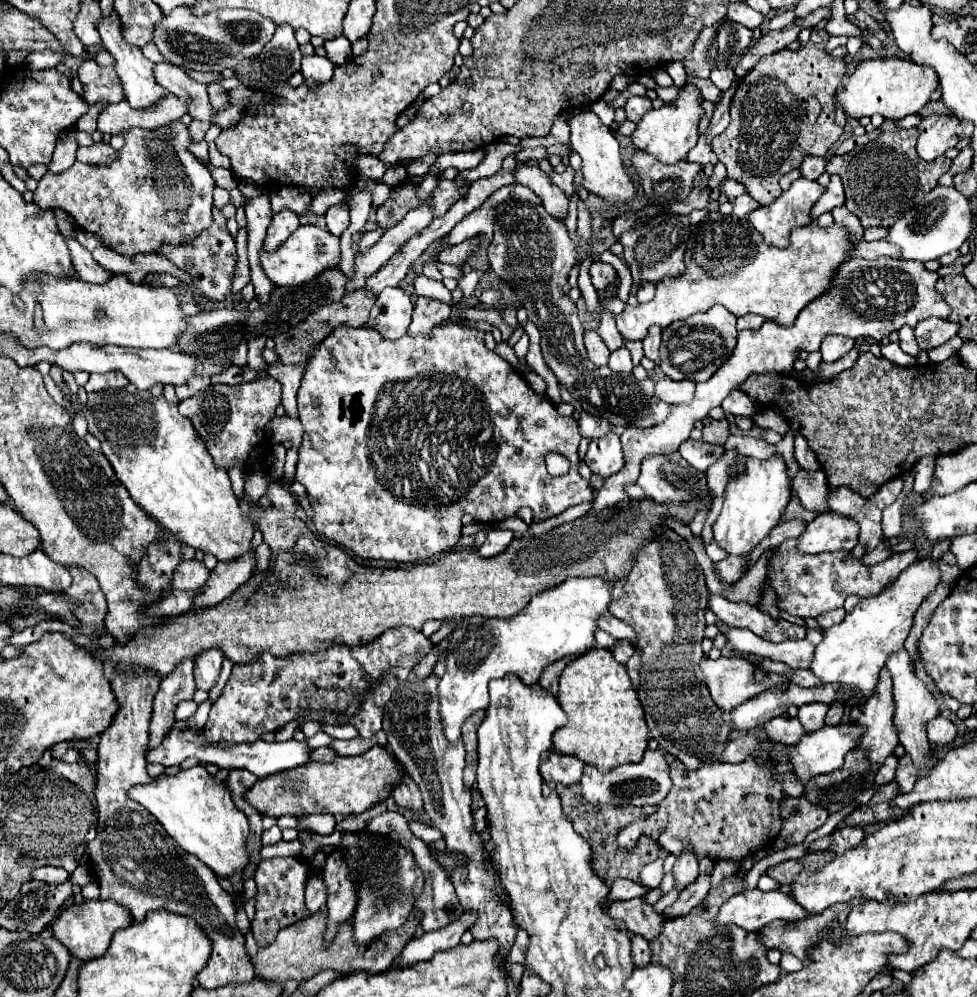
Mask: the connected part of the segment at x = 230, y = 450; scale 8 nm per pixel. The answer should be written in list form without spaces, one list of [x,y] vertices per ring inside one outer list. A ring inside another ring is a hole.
[[[268,377],[240,385],[210,385],[198,395],[180,401],[178,409],[182,415],[190,417],[198,437],[204,441],[208,453],[212,455],[214,465],[230,471],[236,461],[240,461],[244,467],[248,467],[248,463],[258,463],[264,453],[264,443],[268,451],[268,435],[264,433],[278,405],[280,385]]]

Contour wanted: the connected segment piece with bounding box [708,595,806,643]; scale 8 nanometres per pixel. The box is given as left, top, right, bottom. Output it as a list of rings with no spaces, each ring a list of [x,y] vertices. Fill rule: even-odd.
[[[710,595],[708,609],[718,617],[718,621],[726,623],[728,627],[746,627],[746,629],[754,631],[756,635],[770,639],[774,643],[806,637],[804,625],[796,625],[786,619],[774,621],[770,615],[762,613],[760,609],[756,609],[748,603],[732,603],[732,601],[724,599],[722,595]]]

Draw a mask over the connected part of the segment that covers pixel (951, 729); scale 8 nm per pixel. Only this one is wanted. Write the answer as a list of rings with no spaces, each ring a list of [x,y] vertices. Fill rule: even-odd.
[[[936,717],[928,721],[928,739],[932,745],[948,747],[956,739],[956,725],[946,717]]]

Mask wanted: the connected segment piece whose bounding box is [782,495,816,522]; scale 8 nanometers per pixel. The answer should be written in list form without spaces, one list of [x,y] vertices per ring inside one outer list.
[[[794,495],[792,496],[788,504],[782,519],[783,520],[801,519],[810,522],[815,517],[816,514],[812,512],[807,512],[802,508],[799,498],[796,495]]]

